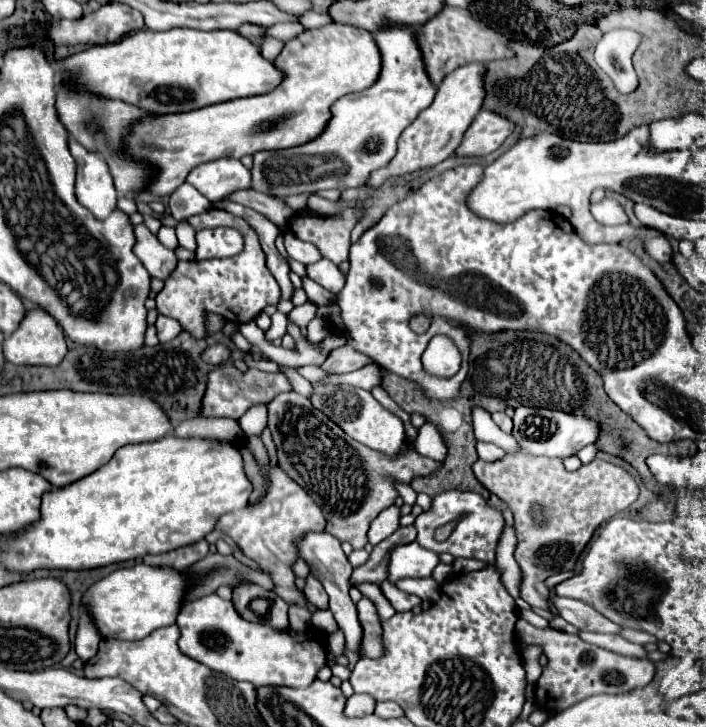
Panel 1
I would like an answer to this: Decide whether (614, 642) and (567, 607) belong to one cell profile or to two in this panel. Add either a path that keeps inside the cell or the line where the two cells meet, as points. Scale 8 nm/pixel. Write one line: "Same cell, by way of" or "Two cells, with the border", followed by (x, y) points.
Two cells, with the border (579, 631), (618, 634)

